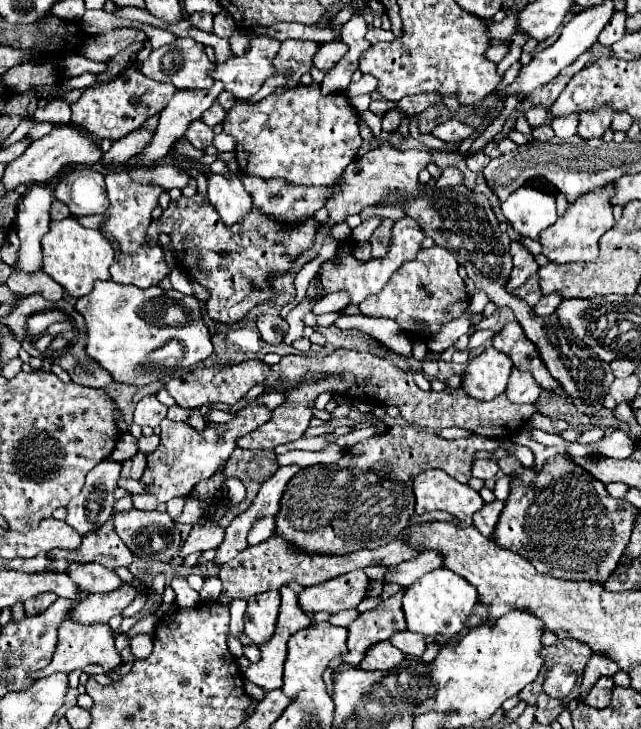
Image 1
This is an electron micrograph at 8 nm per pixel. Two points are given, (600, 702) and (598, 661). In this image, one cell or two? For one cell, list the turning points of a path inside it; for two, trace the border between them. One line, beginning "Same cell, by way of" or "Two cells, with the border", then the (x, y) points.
Two cells, with the border (584, 701), (584, 698), (588, 695), (589, 689), (592, 689), (592, 686), (594, 686), (594, 684), (596, 684), (596, 682), (600, 678), (612, 677)

